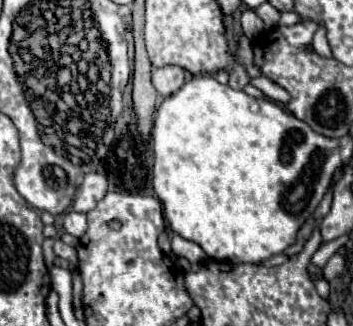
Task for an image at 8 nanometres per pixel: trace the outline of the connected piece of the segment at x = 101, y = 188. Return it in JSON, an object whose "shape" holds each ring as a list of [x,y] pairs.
{"shape":[[[87,173],[83,185],[77,187],[71,209],[77,213],[89,213],[107,193],[107,179],[101,173]]]}

